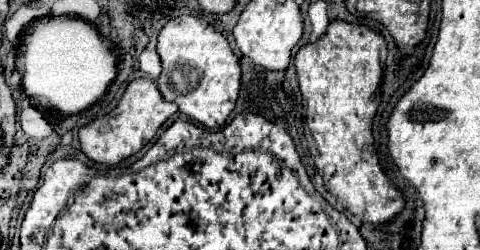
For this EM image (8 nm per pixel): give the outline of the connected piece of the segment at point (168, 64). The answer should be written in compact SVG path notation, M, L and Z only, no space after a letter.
M179 16L179 18L169 20L159 32L157 54L163 62L163 72L157 82L163 98L169 102L175 102L179 110L187 114L189 118L193 118L195 122L207 128L221 128L227 122L231 110L235 108L235 102L239 98L239 86L241 86L241 66L227 38L221 32L215 32L209 24L201 22L195 16Z

